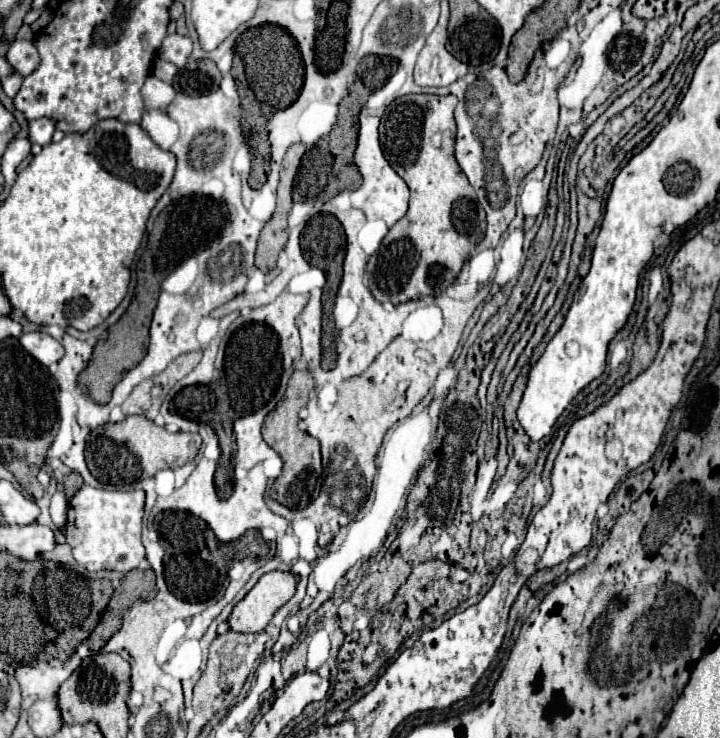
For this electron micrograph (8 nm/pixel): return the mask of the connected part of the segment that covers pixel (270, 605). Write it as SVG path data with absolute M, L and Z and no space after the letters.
M289 571L265 573L255 587L233 607L229 627L237 633L259 633L273 613L295 595L295 577Z

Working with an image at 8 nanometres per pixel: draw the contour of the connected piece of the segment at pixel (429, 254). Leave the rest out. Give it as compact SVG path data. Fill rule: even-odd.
M403 95L397 97L385 111L379 125L379 143L385 159L393 165L395 173L407 183L411 191L409 211L399 219L385 235L381 249L369 257L367 277L373 297L381 303L403 303L423 295L439 295L459 275L463 263L473 253L475 245L485 235L485 211L477 201L475 189L469 185L465 173L459 169L453 143L455 143L455 119L453 109L457 105L455 95Z

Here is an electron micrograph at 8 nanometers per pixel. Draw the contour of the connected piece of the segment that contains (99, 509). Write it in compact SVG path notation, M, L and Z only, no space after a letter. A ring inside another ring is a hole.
M83 485L69 501L65 539L73 549L73 557L89 571L121 571L127 573L145 559L141 545L141 519L143 519L145 493L136 487L127 489L93 489Z

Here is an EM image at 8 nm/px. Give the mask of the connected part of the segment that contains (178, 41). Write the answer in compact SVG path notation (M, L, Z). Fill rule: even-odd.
M171 33L163 39L161 45L161 59L175 63L179 69L185 67L189 55L193 51L193 41L189 35L179 35L179 33Z

